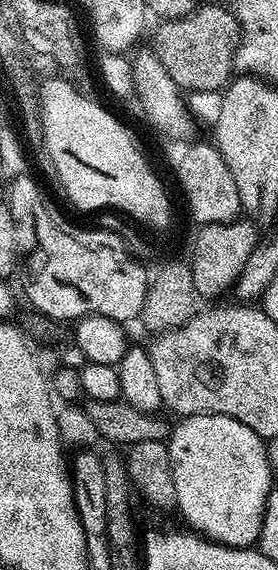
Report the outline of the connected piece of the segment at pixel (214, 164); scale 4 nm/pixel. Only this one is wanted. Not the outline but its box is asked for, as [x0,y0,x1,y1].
[169,141,243,226]

